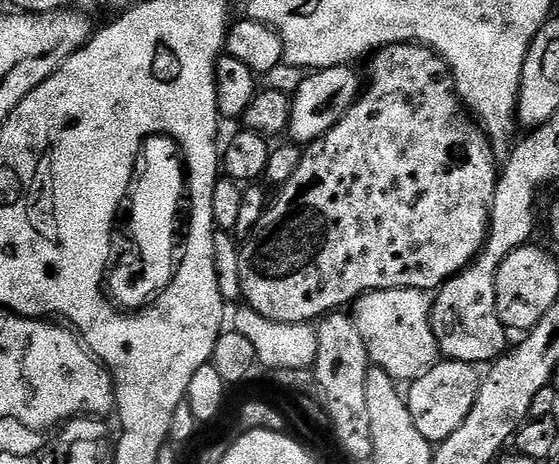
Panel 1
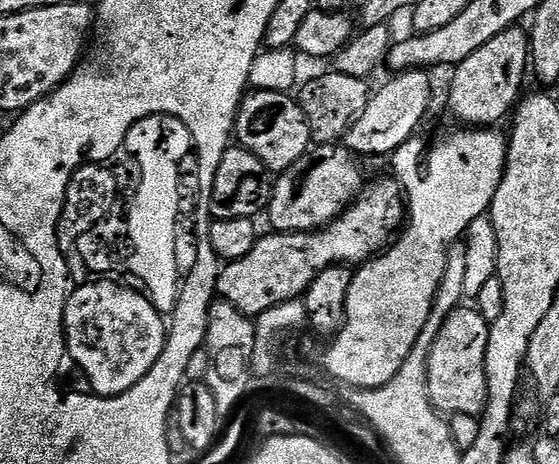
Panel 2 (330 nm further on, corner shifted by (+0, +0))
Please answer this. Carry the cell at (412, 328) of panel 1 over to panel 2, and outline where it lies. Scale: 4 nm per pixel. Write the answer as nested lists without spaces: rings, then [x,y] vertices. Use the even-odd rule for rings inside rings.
[[[461,306],[451,312],[446,319],[442,330],[438,330],[438,338],[434,338],[434,346],[430,350],[428,359],[428,393],[430,402],[436,411],[447,414],[449,417],[458,414],[470,414],[479,417],[483,413],[488,398],[486,384],[486,342],[488,341],[489,321],[482,318],[482,314],[472,306]]]

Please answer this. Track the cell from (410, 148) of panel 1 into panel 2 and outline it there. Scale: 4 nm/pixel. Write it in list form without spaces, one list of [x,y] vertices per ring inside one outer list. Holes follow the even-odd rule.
[[[376,180],[367,185],[360,195],[353,200],[346,211],[337,220],[330,222],[317,232],[281,232],[257,239],[254,250],[246,258],[229,260],[219,269],[216,291],[221,301],[232,303],[245,316],[255,318],[266,310],[282,302],[290,302],[303,297],[308,288],[322,274],[322,270],[337,266],[359,266],[379,256],[393,243],[394,237],[401,231],[406,220],[406,197],[399,180]]]

